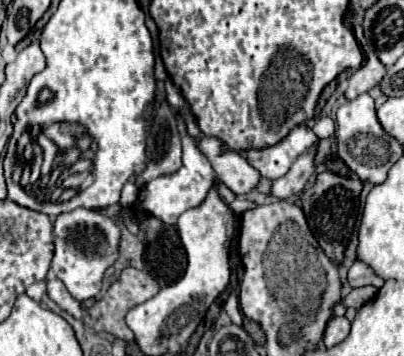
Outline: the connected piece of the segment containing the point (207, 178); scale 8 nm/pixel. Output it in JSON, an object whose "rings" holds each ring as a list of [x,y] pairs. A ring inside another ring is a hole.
{"rings":[[[177,114],[177,122],[179,122],[181,142],[183,142],[183,166],[181,166],[177,172],[173,172],[173,174],[159,176],[159,178],[151,180],[151,182],[139,192],[139,206],[141,206],[143,210],[147,210],[149,214],[153,214],[155,218],[159,218],[161,222],[165,222],[165,224],[175,224],[177,218],[179,218],[185,210],[199,206],[199,204],[205,200],[205,196],[209,194],[209,190],[215,188],[215,186],[217,186],[217,192],[219,192],[219,196],[221,196],[221,200],[223,200],[225,204],[229,204],[229,202],[235,200],[233,192],[217,178],[217,174],[215,174],[213,166],[209,164],[209,160],[207,160],[203,154],[199,154],[195,142],[193,142],[191,136],[185,132],[185,122],[183,122],[181,114]]]}

